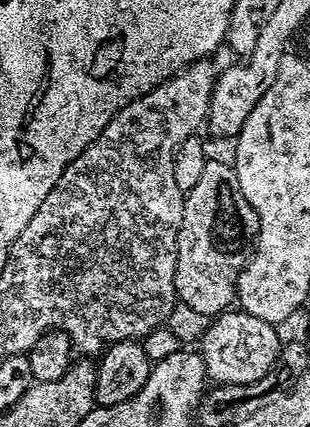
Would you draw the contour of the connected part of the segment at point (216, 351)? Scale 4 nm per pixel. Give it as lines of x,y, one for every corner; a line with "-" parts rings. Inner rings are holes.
228,309
214,316
208,331
201,340
203,364
212,384
245,385
262,384
262,379
274,369
281,359
281,342
276,324
261,321
242,309
-
247,367
247,371
245,370

